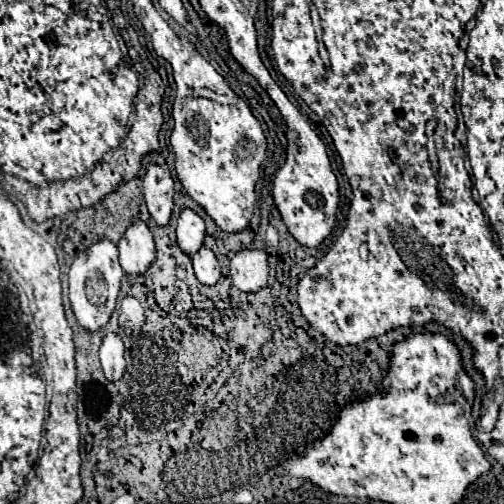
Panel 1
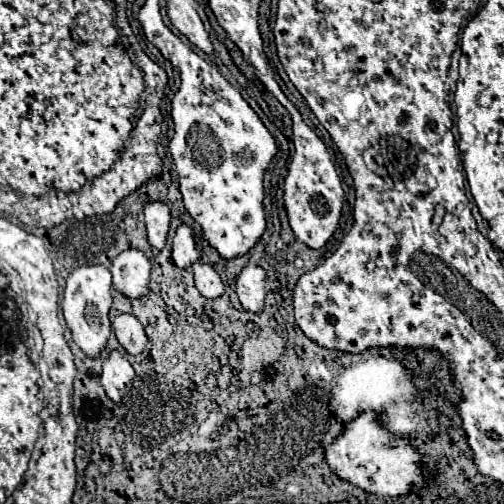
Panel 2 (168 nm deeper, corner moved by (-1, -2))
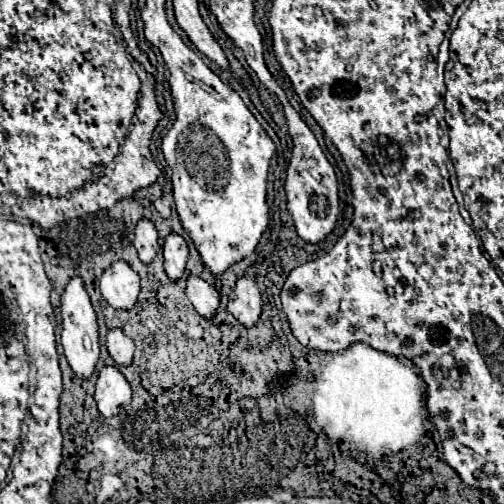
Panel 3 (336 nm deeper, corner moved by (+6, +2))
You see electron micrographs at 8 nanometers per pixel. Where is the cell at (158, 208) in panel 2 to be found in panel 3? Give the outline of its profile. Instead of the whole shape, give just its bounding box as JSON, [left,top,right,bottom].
[134,218,160,264]

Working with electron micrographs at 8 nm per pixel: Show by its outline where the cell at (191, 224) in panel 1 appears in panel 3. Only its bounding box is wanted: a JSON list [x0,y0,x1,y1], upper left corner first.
[164,234,188,280]

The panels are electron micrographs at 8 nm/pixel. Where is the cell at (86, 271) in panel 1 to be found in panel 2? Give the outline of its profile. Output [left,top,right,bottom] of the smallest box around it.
[61,264,111,358]

